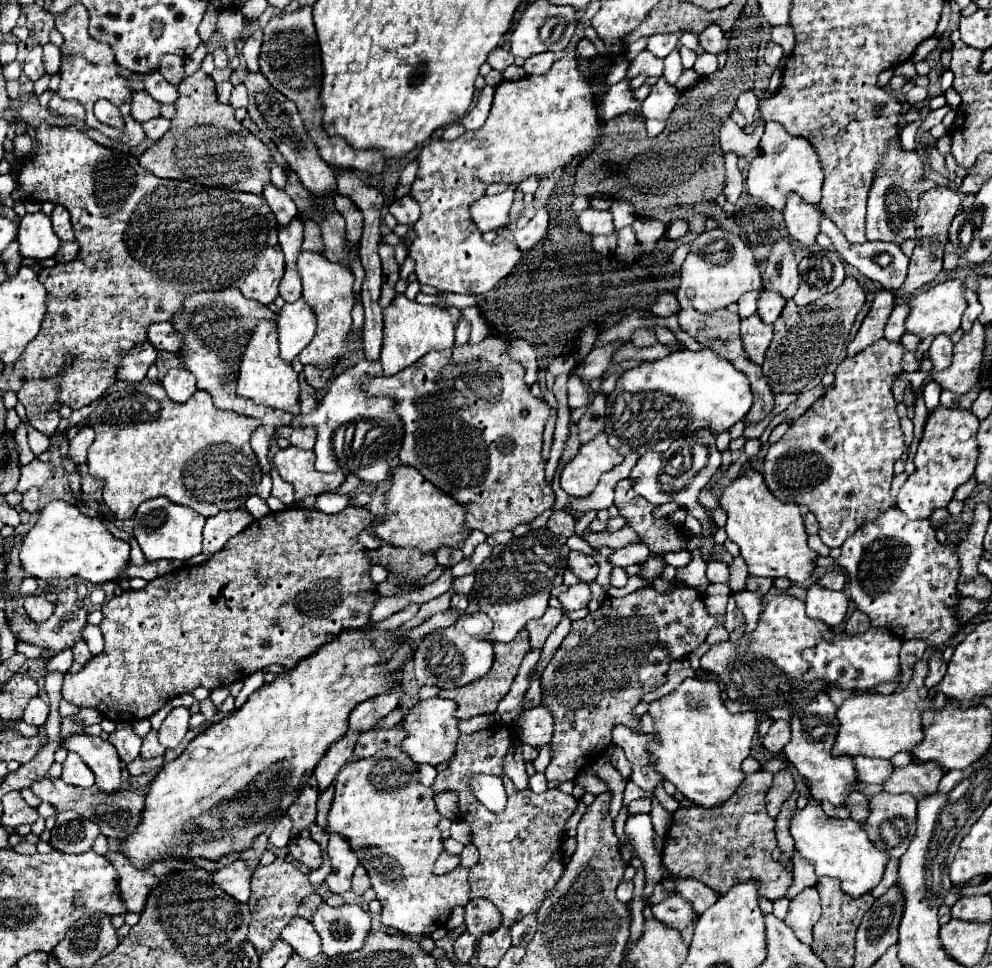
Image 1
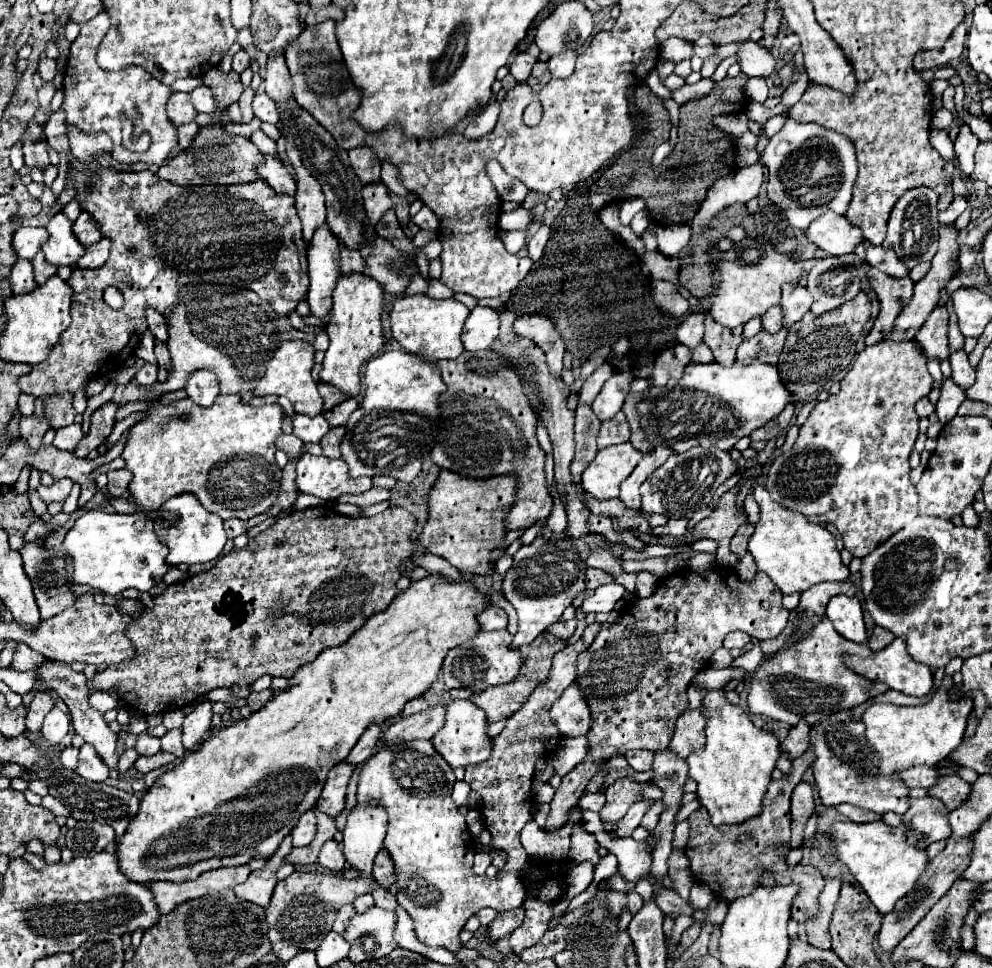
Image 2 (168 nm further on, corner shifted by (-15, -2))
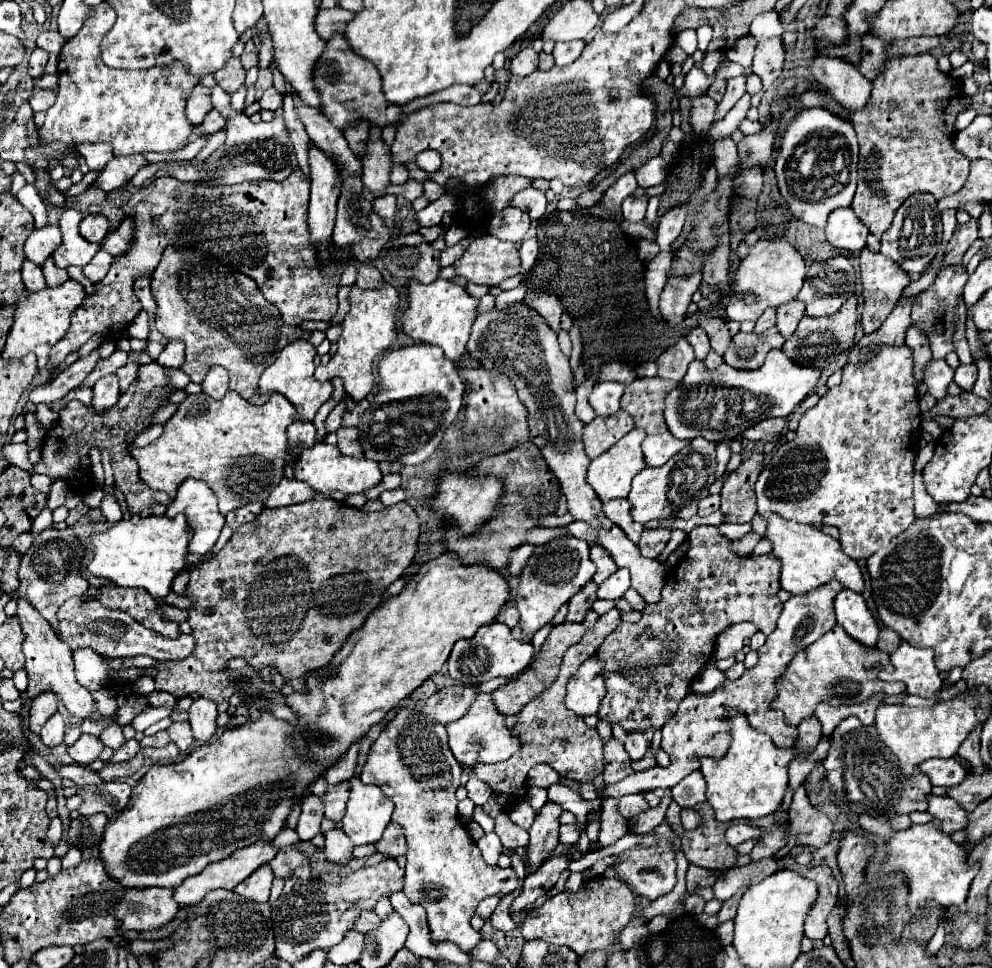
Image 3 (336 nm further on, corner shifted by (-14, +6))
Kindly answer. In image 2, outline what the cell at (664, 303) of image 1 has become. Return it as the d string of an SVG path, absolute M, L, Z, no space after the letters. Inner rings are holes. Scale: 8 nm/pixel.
M688 314L676 330L678 342L688 346L690 350L702 342L702 336L704 336L704 316L702 314Z

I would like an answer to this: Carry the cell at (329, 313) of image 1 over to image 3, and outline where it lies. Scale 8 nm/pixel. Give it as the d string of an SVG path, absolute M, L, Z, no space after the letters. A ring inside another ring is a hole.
M381 282L379 288L363 290L357 284L351 286L349 294L351 310L341 322L341 336L337 340L337 352L331 356L327 366L317 366L315 378L327 382L331 378L341 378L345 392L355 400L363 400L373 388L373 362L383 350L395 342L395 310L399 306L397 290L389 282Z

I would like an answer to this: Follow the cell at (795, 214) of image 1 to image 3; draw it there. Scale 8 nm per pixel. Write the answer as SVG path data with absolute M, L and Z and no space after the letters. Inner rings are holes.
M837 208L829 214L825 234L831 246L849 252L859 252L865 248L865 238L869 230L861 224L861 220L851 208Z

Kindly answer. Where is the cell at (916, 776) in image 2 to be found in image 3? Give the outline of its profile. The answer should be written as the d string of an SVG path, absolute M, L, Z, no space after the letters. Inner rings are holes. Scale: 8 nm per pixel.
M931 758L919 764L919 770L929 776L933 786L955 786L959 784L967 770L961 766L961 762L957 762L955 758Z

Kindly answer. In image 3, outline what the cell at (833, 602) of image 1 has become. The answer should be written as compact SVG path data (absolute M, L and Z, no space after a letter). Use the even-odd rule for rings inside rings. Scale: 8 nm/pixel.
M841 590L835 596L833 608L835 608L837 624L843 626L851 638L855 638L857 642L861 642L865 646L875 646L879 628L859 592Z

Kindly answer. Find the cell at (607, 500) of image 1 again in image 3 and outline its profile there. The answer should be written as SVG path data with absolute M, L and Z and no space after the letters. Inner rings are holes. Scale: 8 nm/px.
M635 378L631 384L627 384L623 400L621 400L621 408L627 410L637 428L643 428L647 432L647 438L643 442L643 454L647 460L647 466L663 466L671 456L675 456L679 450L683 450L689 442L685 440L677 440L675 436L669 434L665 420L663 420L663 404L665 404L665 394L675 388L675 382L665 382L661 378Z

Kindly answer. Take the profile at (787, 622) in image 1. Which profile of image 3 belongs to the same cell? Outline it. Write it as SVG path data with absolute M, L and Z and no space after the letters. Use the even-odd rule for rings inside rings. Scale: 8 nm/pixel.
M835 624L833 630L825 632L817 642L809 644L805 650L797 652L789 662L783 676L777 678L777 698L771 702L771 708L781 710L785 714L787 724L797 726L801 720L813 716L815 706L819 702L829 702L833 706L839 704L859 704L873 696L875 692L885 694L899 694L905 690L903 684L891 684L877 678L877 672L885 668L891 670L889 654L881 652L879 648L869 648L851 640L851 636ZM873 654L875 654L875 668L873 668Z

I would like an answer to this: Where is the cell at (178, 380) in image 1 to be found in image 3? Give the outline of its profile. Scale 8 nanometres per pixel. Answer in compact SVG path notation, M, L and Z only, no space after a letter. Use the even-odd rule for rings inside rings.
M211 366L211 368L207 370L203 382L201 382L201 388L203 388L203 392L205 392L207 396L219 400L219 398L223 398L225 392L229 390L227 384L229 384L227 372L225 372L221 366Z

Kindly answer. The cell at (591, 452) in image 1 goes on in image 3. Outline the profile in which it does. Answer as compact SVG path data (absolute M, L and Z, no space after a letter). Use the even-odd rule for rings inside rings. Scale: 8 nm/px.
M633 428L607 452L591 460L587 482L601 498L601 502L611 498L625 498L629 494L633 476L645 468L641 452L643 438L645 432Z

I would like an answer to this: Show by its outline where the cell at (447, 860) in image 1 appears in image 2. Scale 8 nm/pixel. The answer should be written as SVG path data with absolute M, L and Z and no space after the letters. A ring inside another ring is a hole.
M480 850L474 858L474 872L486 872L490 864L492 864L492 856L486 850Z

